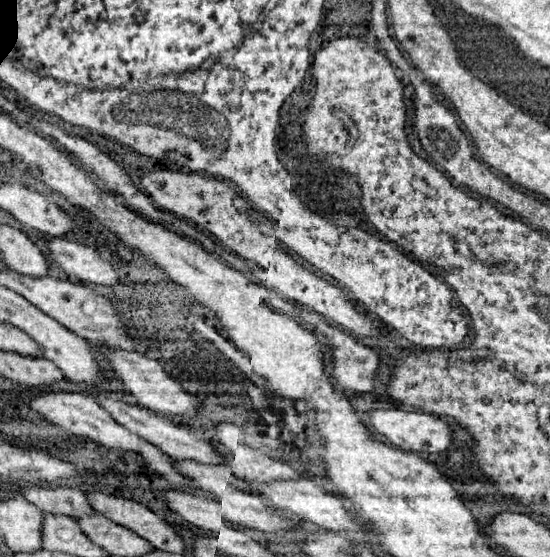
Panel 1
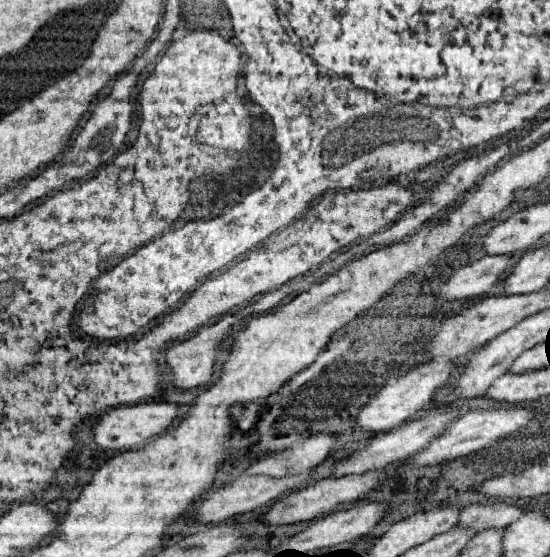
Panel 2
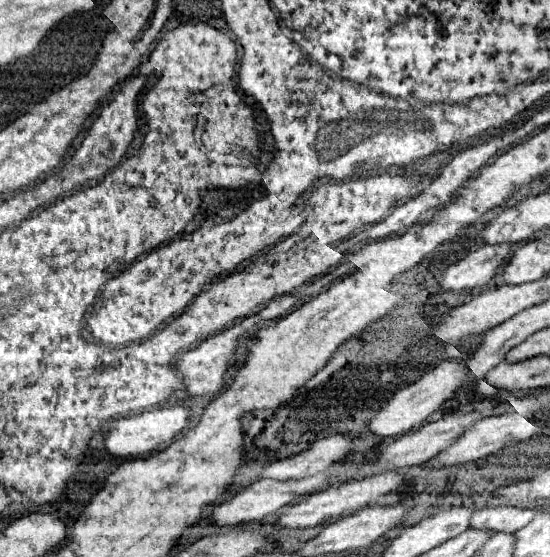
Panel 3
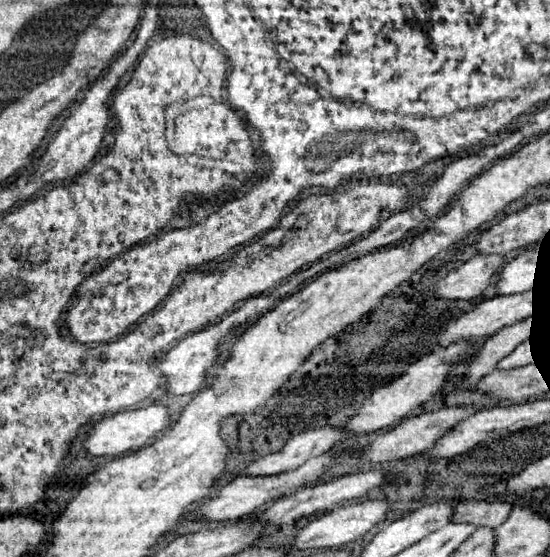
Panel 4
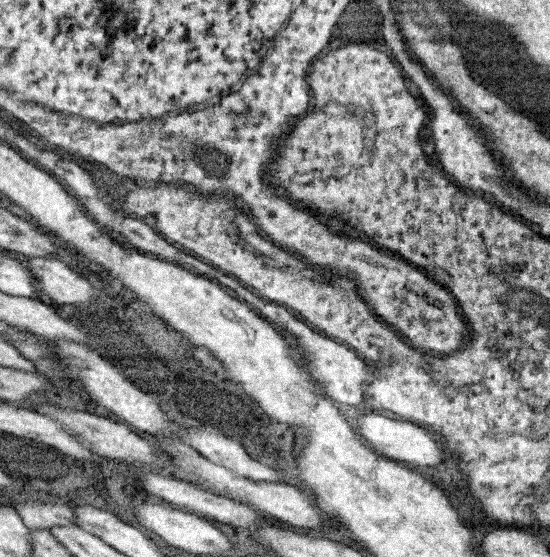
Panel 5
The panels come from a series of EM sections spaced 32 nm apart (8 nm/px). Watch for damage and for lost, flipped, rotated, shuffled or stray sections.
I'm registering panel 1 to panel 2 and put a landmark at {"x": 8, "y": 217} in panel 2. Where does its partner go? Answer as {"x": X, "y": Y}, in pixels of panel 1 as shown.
{"x": 537, "y": 225}

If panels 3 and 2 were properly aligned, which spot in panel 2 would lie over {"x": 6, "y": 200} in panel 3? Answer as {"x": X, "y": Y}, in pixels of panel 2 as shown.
{"x": 0, "y": 193}

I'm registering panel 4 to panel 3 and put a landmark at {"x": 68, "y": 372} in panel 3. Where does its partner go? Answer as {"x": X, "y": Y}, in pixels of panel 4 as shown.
{"x": 43, "y": 373}

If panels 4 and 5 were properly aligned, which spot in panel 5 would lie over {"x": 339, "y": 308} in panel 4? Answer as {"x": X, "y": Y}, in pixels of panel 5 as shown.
{"x": 194, "y": 315}

